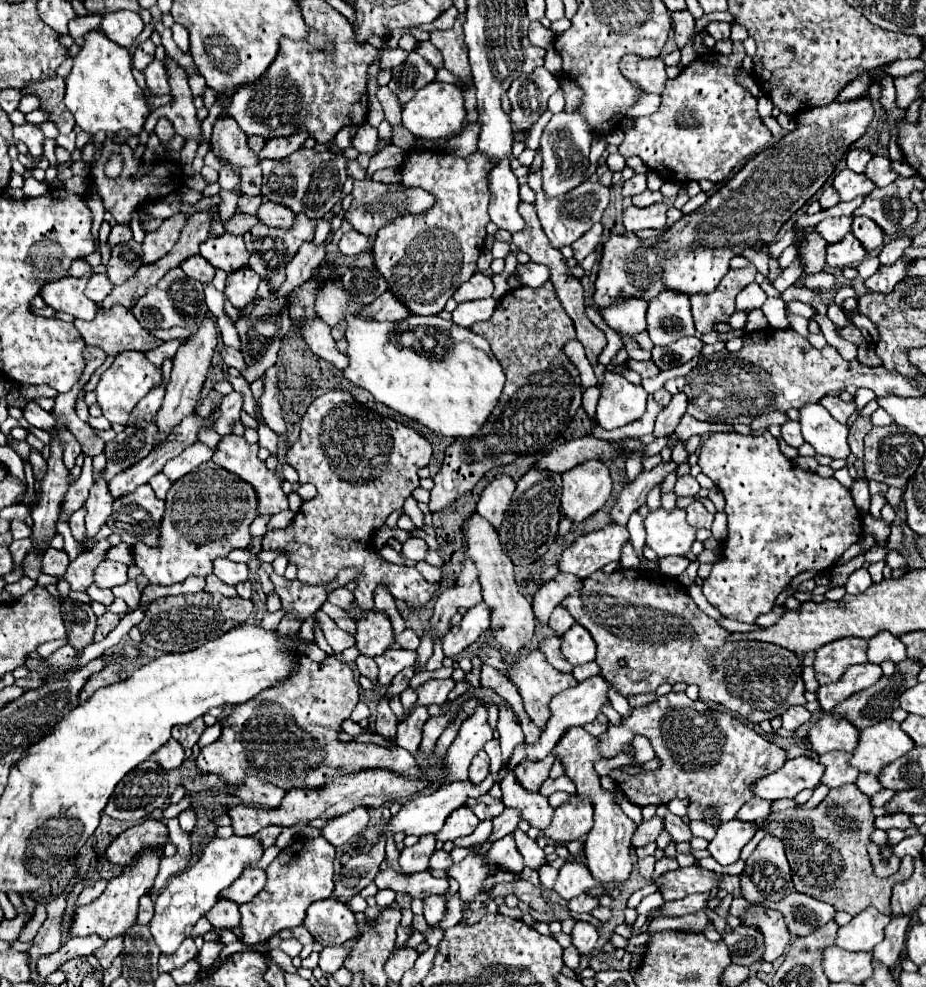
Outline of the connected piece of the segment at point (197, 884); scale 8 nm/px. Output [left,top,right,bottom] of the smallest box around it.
[149,835,263,955]

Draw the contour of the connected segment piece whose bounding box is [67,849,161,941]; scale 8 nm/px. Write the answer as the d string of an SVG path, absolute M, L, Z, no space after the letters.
M143 851L141 857L125 867L125 871L111 879L105 887L105 891L89 905L85 907L77 907L73 913L73 921L71 927L67 931L69 937L87 937L87 935L99 935L101 939L111 939L117 935L123 935L135 921L137 921L137 907L139 907L139 899L141 895L149 893L153 887L153 881L157 877L159 871L159 861L161 861L161 853L159 851Z

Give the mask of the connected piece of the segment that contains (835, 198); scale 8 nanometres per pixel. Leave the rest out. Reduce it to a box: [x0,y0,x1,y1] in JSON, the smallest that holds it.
[819,187,839,209]

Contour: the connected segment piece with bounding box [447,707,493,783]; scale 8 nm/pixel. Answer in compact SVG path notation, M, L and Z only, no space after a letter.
M477 707L473 717L463 721L457 739L451 743L453 747L453 757L447 759L447 769L449 769L449 781L463 781L467 779L467 769L471 765L471 759L477 755L483 745L493 739L493 729L487 723L487 709Z

